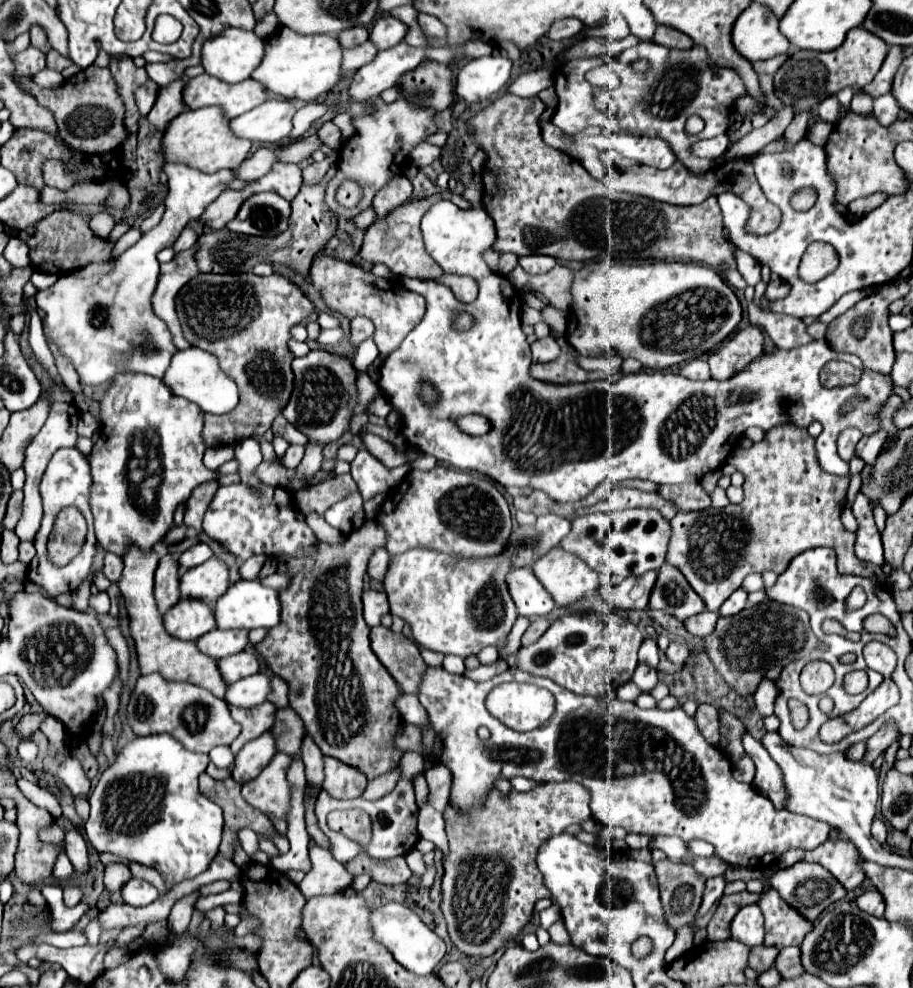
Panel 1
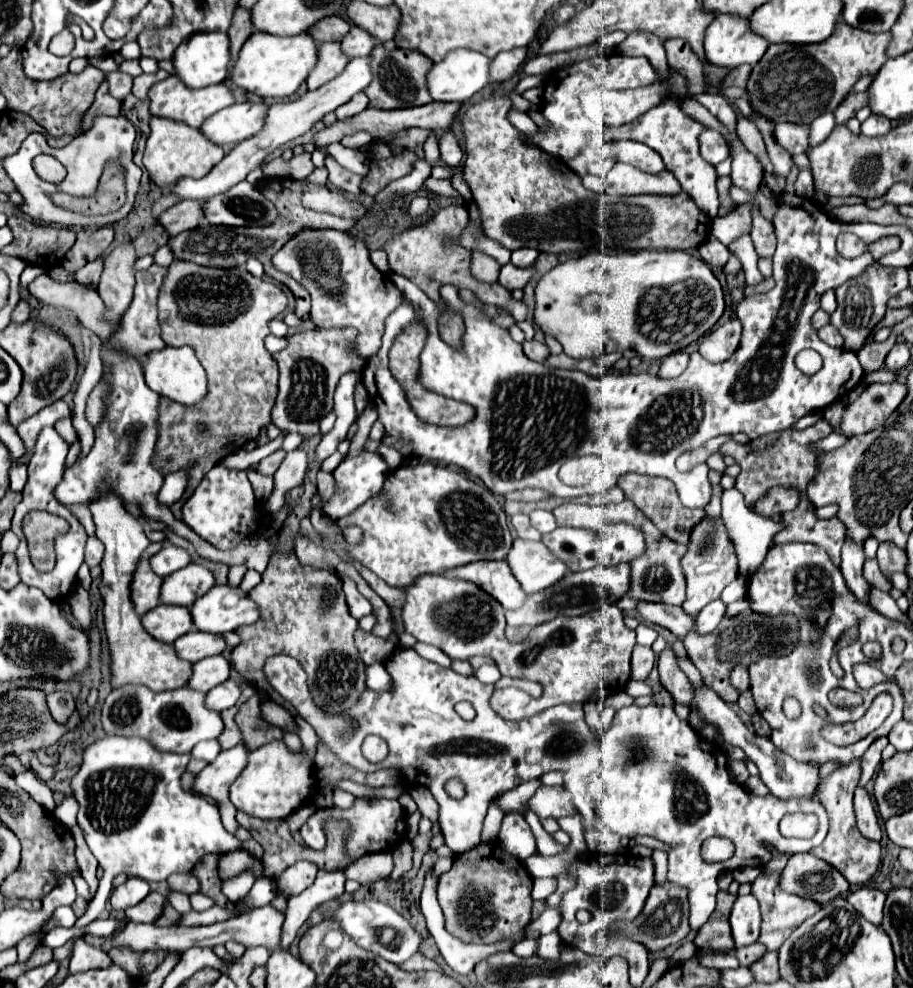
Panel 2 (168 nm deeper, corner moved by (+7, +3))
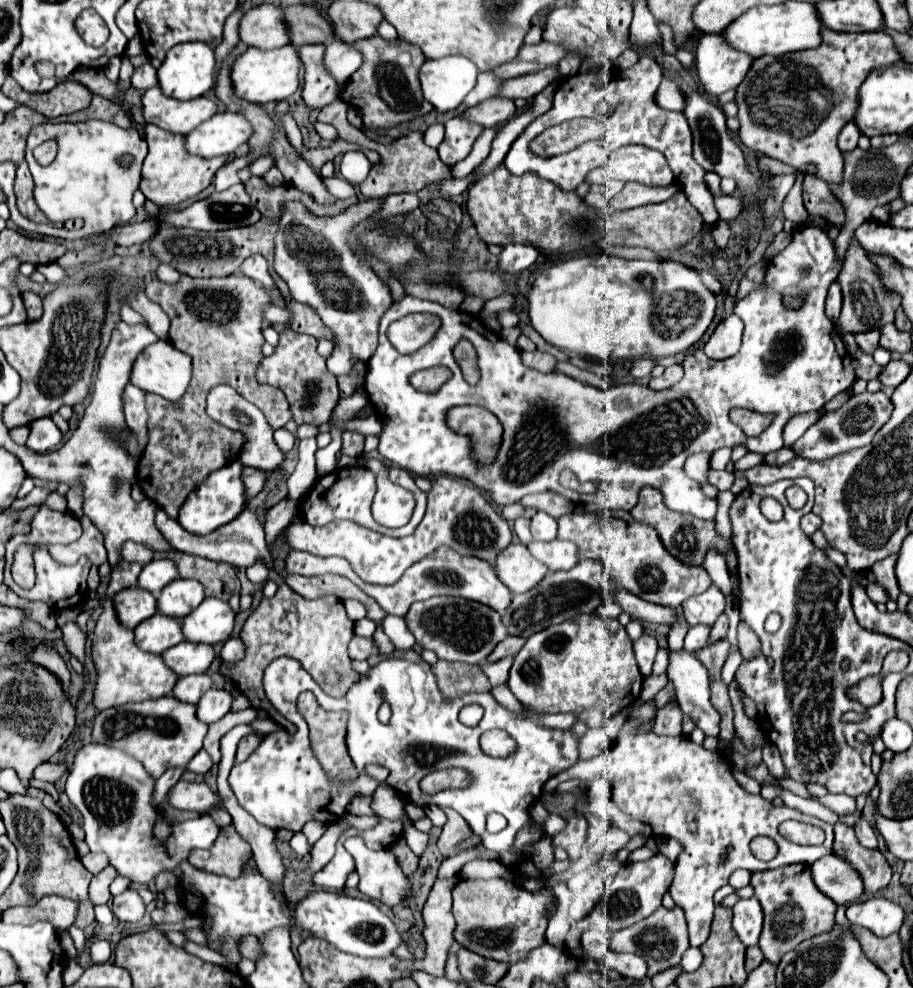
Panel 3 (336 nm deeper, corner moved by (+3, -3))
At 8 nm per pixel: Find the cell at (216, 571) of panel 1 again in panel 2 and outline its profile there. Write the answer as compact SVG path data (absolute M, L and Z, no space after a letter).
M188 564L172 576L166 576L160 590L162 604L176 604L190 608L200 596L214 586L212 572L200 564Z

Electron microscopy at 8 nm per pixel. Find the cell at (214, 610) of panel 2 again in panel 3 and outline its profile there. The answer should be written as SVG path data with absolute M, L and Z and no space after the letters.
M206 598L200 608L182 620L182 630L188 642L216 644L226 642L232 636L236 624L236 612L226 600Z

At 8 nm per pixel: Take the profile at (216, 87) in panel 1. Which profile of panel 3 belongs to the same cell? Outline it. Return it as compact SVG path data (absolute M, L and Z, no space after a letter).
M154 86L142 96L142 112L146 122L152 122L174 134L188 134L196 130L202 122L218 112L218 104L210 96L200 96L194 100L176 100L162 94L160 86Z

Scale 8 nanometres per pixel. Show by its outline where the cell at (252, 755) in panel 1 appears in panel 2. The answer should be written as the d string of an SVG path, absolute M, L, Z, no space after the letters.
M238 744L230 750L222 750L214 762L210 762L200 774L196 774L192 790L200 796L208 796L216 802L224 828L228 832L236 832L236 808L228 800L228 786L236 780L236 774L244 768L244 762L248 760L248 750Z

